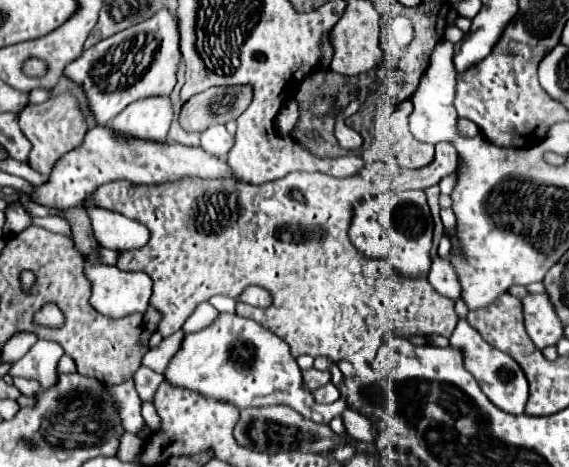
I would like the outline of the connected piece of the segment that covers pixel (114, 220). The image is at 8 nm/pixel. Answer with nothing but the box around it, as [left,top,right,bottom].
[82,204,148,252]

